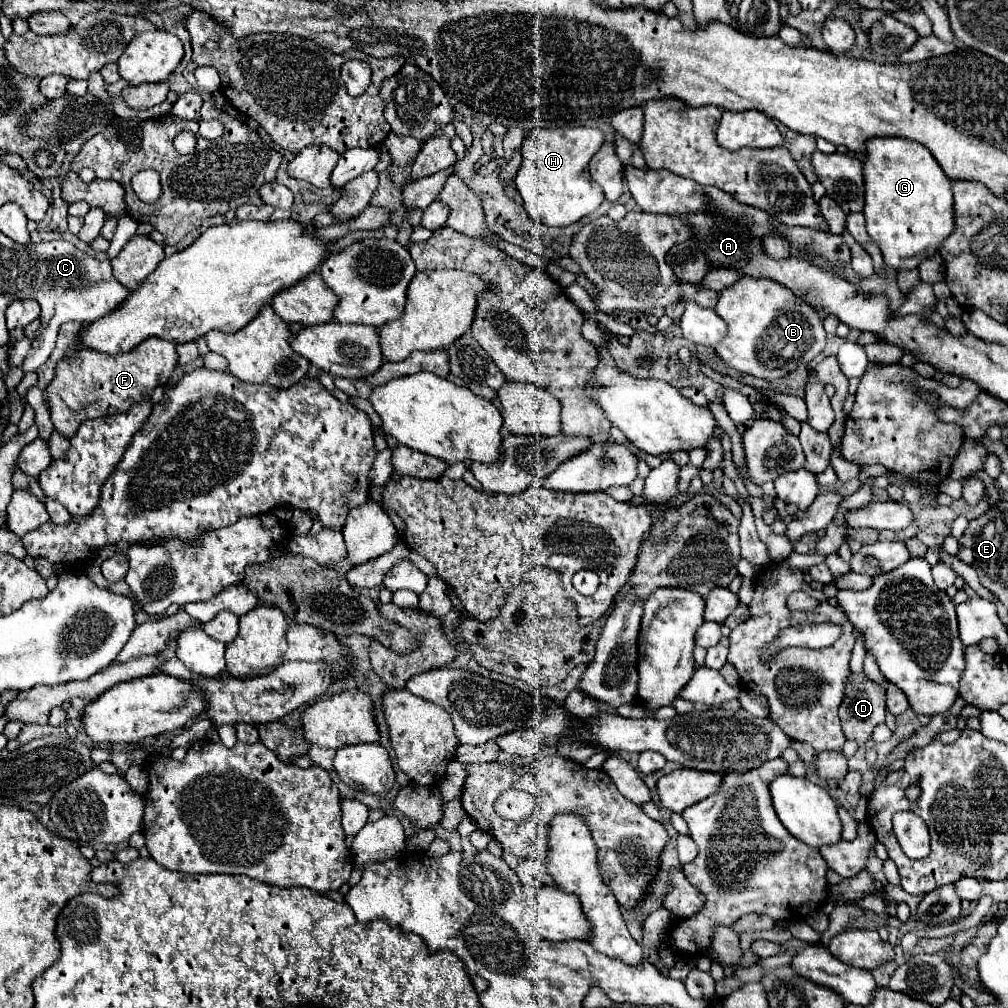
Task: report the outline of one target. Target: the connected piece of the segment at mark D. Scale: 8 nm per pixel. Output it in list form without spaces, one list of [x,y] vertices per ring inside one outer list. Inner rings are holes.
[[[851,673],[845,683],[845,697],[839,707],[839,719],[847,739],[855,739],[859,747],[865,747],[871,741],[871,733],[879,723],[885,723],[885,691],[887,683],[875,683],[865,673]]]

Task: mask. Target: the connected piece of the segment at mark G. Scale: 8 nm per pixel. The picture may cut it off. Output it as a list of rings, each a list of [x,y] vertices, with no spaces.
[[[871,137],[865,143],[865,219],[867,219],[867,233],[879,245],[885,263],[895,269],[913,269],[917,261],[923,257],[933,255],[935,247],[941,245],[945,237],[953,233],[953,191],[951,181],[945,177],[943,169],[935,161],[935,157],[923,145],[917,145],[909,139],[891,139],[891,137]]]

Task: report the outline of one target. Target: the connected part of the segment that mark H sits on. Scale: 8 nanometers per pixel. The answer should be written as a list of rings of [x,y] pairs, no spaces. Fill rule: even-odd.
[[[591,127],[533,129],[523,141],[523,163],[513,179],[525,211],[541,225],[567,227],[591,215],[601,203],[601,187],[589,177],[589,161],[601,149],[603,133]]]

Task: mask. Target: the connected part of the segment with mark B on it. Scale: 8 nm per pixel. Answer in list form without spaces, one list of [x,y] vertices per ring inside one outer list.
[[[741,277],[719,291],[715,307],[727,323],[727,335],[715,345],[715,353],[725,365],[761,379],[781,379],[799,365],[811,365],[825,349],[827,335],[821,317],[801,297],[769,279]]]

